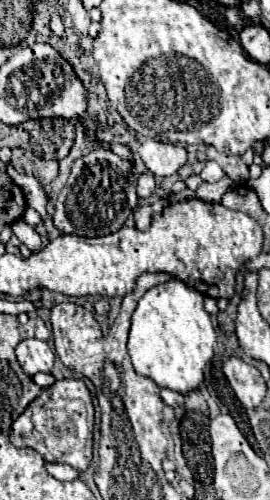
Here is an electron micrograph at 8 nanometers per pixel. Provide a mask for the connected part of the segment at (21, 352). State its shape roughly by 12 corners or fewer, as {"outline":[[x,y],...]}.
{"outline":[[28,338],[16,358],[28,376],[50,372],[54,352],[44,340]]}

